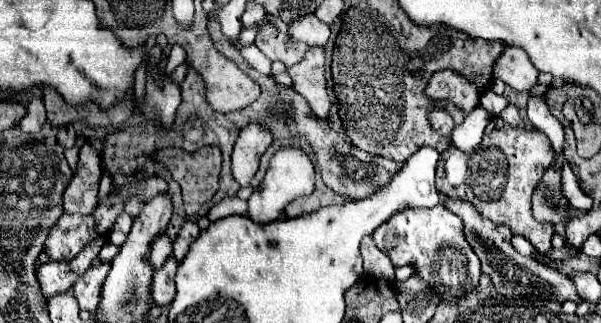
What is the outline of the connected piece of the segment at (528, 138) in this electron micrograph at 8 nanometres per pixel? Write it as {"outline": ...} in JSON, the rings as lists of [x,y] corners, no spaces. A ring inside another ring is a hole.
{"outline":[[[498,117],[490,119],[482,143],[472,151],[464,153],[456,145],[450,145],[442,153],[444,169],[436,171],[436,187],[450,199],[462,199],[472,203],[478,213],[494,223],[508,225],[512,233],[526,237],[538,253],[550,253],[552,225],[538,223],[530,211],[530,197],[536,183],[542,181],[546,167],[554,161],[550,139],[538,129],[518,129],[502,123]]]}

